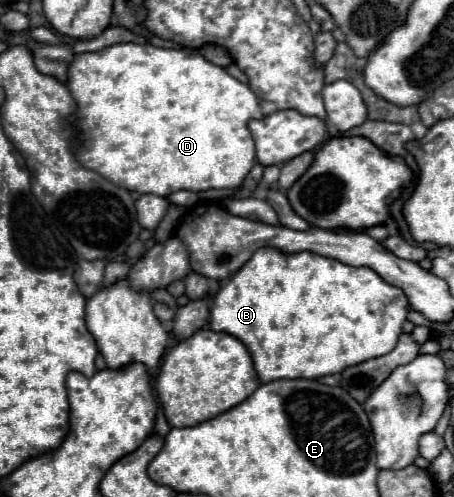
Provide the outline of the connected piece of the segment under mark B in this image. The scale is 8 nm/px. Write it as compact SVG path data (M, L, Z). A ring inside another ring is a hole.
M263 247L217 291L211 303L211 329L225 331L245 343L261 383L275 379L319 379L393 351L407 311L407 295L399 287L385 283L369 267L351 267L311 251L283 253Z

